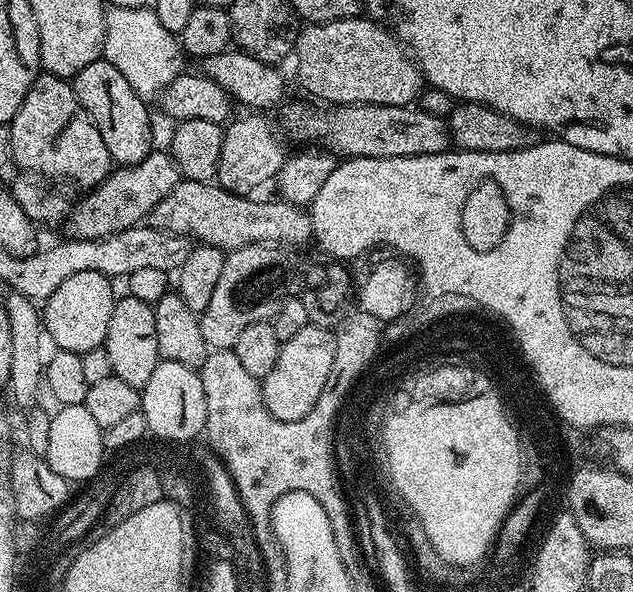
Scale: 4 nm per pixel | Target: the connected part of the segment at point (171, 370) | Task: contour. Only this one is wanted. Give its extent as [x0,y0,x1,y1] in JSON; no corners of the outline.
[140,361,206,443]

